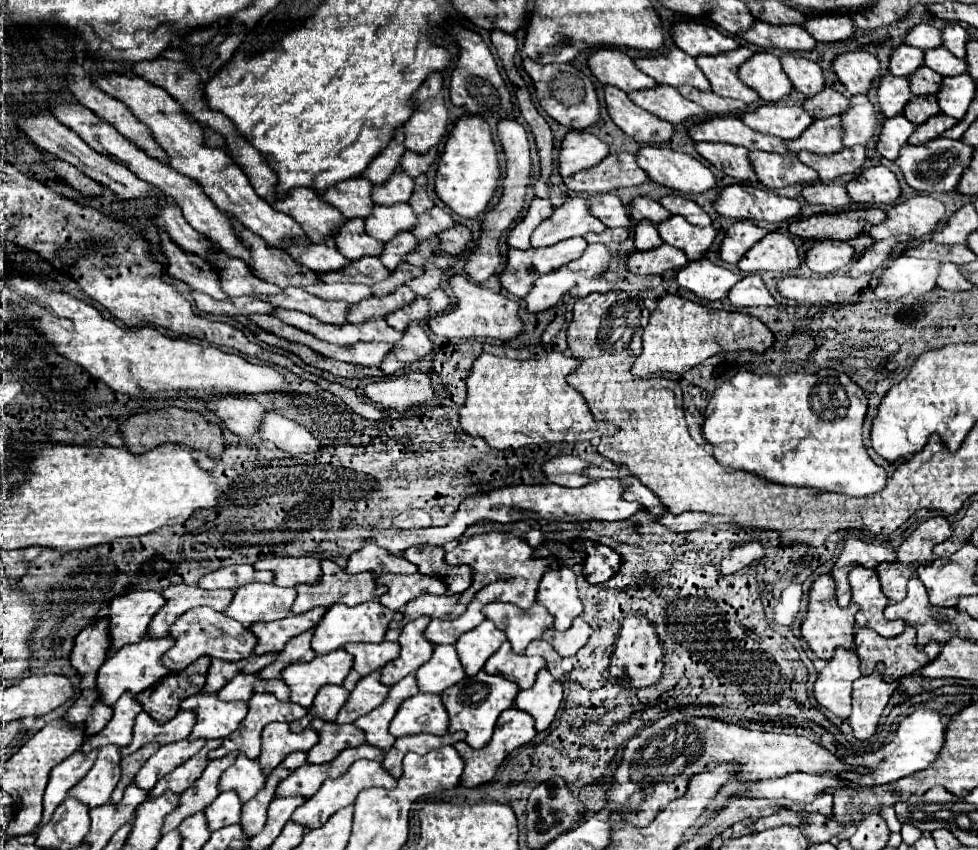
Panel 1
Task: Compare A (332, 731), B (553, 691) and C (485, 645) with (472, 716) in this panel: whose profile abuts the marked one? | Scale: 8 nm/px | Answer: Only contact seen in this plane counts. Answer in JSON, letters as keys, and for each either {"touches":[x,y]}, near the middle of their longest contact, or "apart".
{"A":"apart","B":{"touches":[515,697]},"C":{"touches":[474,674]}}

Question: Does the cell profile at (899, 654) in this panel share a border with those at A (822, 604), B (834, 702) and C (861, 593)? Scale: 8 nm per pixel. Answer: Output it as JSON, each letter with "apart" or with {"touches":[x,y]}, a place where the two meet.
{"A":{"touches":[854,637]},"B":{"touches":[859,662]},"C":{"touches":[880,634]}}

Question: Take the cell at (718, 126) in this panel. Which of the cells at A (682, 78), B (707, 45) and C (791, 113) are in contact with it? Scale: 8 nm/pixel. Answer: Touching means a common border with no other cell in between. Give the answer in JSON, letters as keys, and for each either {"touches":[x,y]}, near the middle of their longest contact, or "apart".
{"A":"apart","B":"apart","C":{"touches":[758,130]}}

